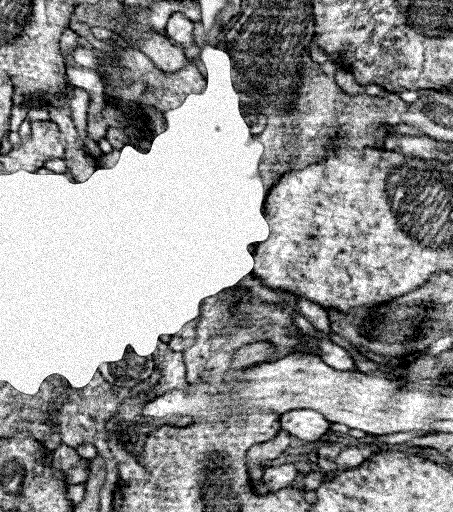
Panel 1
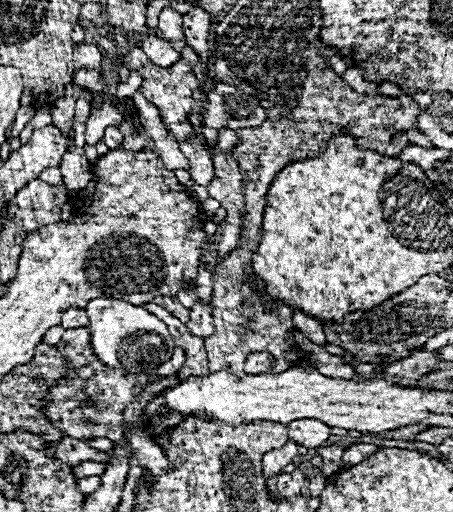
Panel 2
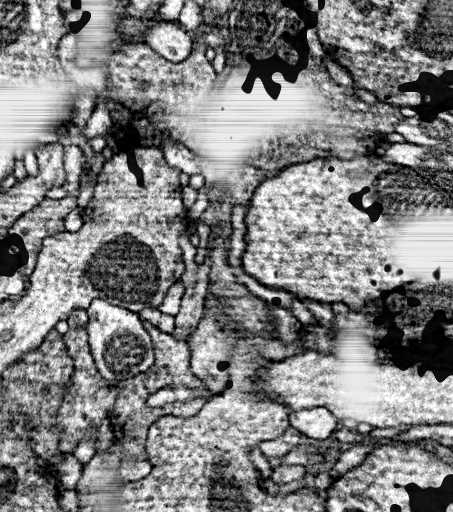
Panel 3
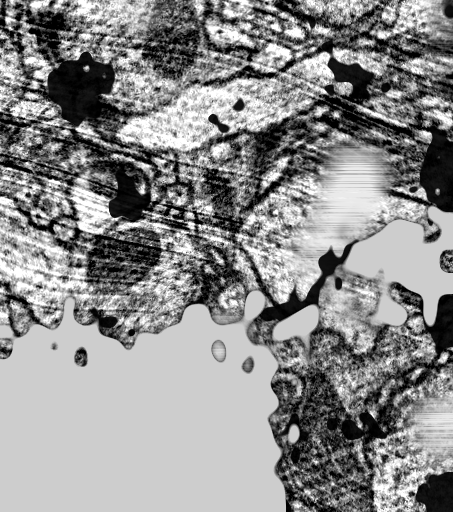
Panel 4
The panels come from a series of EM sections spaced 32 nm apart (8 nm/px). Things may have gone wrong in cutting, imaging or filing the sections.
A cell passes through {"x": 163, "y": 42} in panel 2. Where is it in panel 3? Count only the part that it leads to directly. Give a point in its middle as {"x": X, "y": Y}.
{"x": 173, "y": 44}

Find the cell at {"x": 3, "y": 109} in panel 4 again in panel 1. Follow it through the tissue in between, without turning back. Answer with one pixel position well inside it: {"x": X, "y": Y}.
{"x": 20, "y": 476}

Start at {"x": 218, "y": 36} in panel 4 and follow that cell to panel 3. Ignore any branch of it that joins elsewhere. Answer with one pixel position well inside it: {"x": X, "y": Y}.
{"x": 276, "y": 448}

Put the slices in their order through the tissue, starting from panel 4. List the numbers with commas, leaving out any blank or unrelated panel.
4, 2, 1, 3

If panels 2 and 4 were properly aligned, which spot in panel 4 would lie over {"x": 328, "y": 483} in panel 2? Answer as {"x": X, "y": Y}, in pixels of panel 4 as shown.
{"x": 282, "y": 1}

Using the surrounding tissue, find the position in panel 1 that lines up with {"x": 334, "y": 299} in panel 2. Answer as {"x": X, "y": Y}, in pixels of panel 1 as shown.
{"x": 339, "y": 288}

